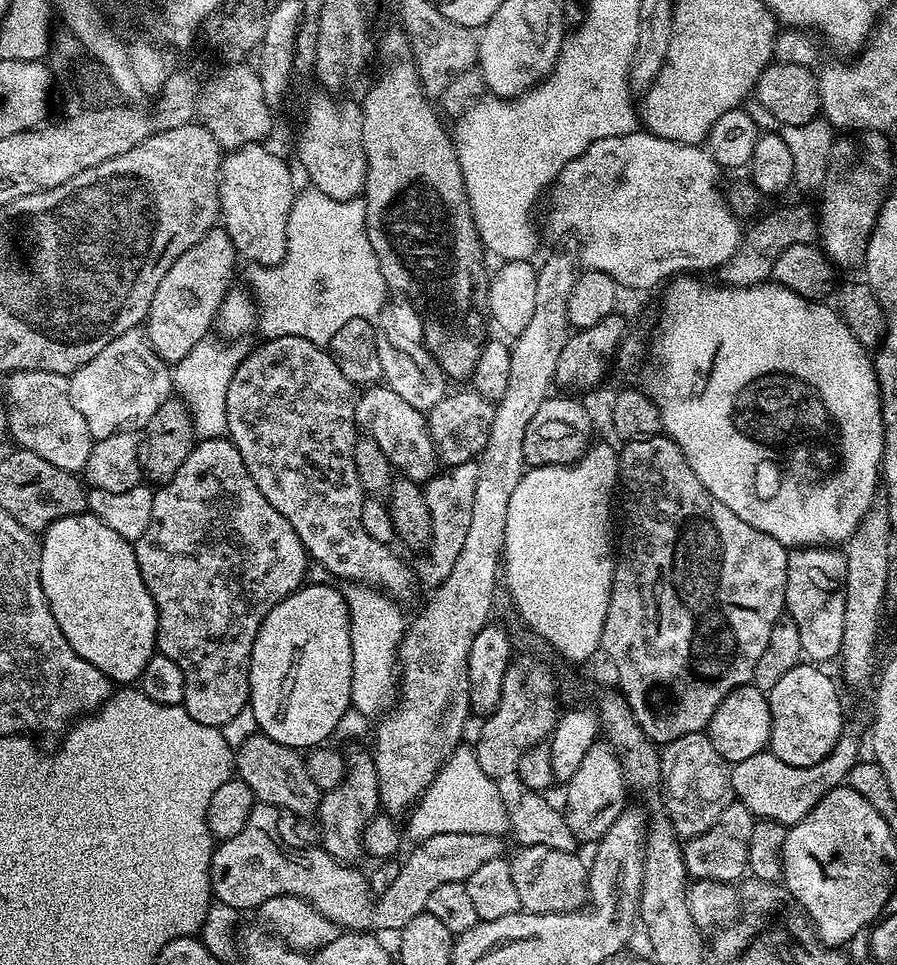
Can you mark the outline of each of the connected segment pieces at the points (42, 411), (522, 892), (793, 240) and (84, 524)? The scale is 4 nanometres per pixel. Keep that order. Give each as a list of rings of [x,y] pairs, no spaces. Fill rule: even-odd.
[[[26,370],[11,373],[7,380],[6,403],[11,439],[16,439],[23,451],[38,454],[38,458],[46,458],[46,462],[58,466],[58,470],[83,473],[94,441],[90,426],[86,426],[82,414],[74,410],[74,402],[70,402],[68,377],[44,370]]]
[[[550,846],[521,847],[516,857],[511,857],[511,874],[517,887],[518,902],[526,912],[550,914],[575,912],[585,903],[588,895],[589,865],[579,860],[576,852],[550,850]]]
[[[784,208],[781,212],[772,212],[769,216],[761,215],[756,225],[745,231],[740,240],[738,250],[729,258],[728,263],[719,269],[719,283],[733,288],[749,288],[772,280],[774,262],[778,262],[778,254],[782,250],[790,250],[790,246],[810,244],[818,236],[818,216],[808,208]]]
[[[94,515],[67,516],[42,533],[40,577],[66,642],[117,685],[135,685],[157,651],[156,607],[142,582],[135,547]]]

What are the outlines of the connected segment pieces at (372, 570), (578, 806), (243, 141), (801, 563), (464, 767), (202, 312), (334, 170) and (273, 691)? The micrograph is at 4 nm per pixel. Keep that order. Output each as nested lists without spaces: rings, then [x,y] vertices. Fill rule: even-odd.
[[[283,336],[273,340],[265,339],[264,344],[260,344],[256,349],[249,351],[245,355],[244,361],[234,370],[234,378],[230,378],[230,386],[226,390],[226,426],[228,427],[226,436],[232,441],[232,445],[242,454],[242,462],[246,462],[246,470],[250,470],[250,478],[262,490],[266,502],[294,526],[294,534],[302,542],[302,546],[307,550],[309,557],[316,560],[334,576],[341,576],[344,582],[355,582],[357,584],[367,584],[370,588],[377,588],[379,592],[386,593],[390,599],[397,602],[412,600],[416,596],[418,589],[418,577],[413,565],[407,564],[396,552],[391,552],[389,545],[382,541],[376,541],[363,528],[362,508],[366,499],[364,488],[358,482],[358,470],[354,470],[354,454],[356,453],[356,442],[358,439],[358,425],[356,423],[356,401],[358,399],[357,389],[338,370],[338,362],[334,362],[331,352],[325,350],[321,345],[314,342],[306,342],[306,338],[294,338],[293,336]]]
[[[597,742],[590,746],[590,750],[586,750],[582,766],[578,766],[576,773],[567,780],[563,788],[564,821],[580,842],[584,840],[599,842],[606,834],[606,830],[614,826],[618,814],[622,814],[626,807],[624,767],[620,764],[619,756],[613,752],[611,744],[607,742]]]
[[[244,62],[229,63],[227,65],[229,68],[224,68],[217,76],[210,77],[208,84],[206,80],[202,88],[202,99],[198,104],[198,120],[206,130],[210,130],[210,134],[214,134],[214,142],[218,142],[222,150],[244,148],[247,144],[267,141],[268,131],[272,128],[273,109],[262,94],[260,73],[255,67],[247,68],[246,65]]]
[[[828,546],[798,548],[788,553],[784,606],[787,615],[794,618],[794,626],[798,626],[802,650],[809,661],[835,661],[840,655],[845,625],[846,572],[845,553]]]
[[[457,750],[448,757],[443,768],[437,772],[427,792],[420,795],[407,817],[406,832],[419,842],[434,838],[434,834],[490,834],[500,836],[509,831],[508,812],[500,797],[501,785],[491,780],[482,766],[478,766],[475,751]]]
[[[217,226],[175,260],[170,270],[166,270],[166,278],[162,278],[162,282],[158,282],[158,290],[154,290],[154,302],[150,302],[146,317],[148,344],[165,364],[176,365],[209,335],[208,328],[210,332],[216,311],[233,287],[232,275],[236,272],[236,260],[236,247],[223,227]]]
[[[320,94],[324,96],[312,96],[308,100],[308,105],[304,108],[304,121],[300,124],[300,133],[296,136],[296,156],[300,159],[300,164],[304,167],[304,172],[309,176],[311,187],[322,190],[322,194],[330,194],[330,198],[338,198],[339,200],[355,200],[363,193],[364,190],[364,179],[366,178],[366,154],[362,150],[362,118],[364,113],[361,105],[356,104],[352,100],[340,100],[344,98],[333,98],[328,94]]]
[[[308,582],[272,607],[254,638],[250,658],[250,705],[263,735],[274,738],[274,742],[282,742],[282,746],[297,750],[311,750],[333,739],[339,720],[352,707],[351,633],[348,603],[339,587],[336,589],[328,584]]]

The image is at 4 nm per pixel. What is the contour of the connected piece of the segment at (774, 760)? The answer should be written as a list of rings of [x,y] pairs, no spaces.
[[[846,730],[841,733],[834,750],[814,766],[796,767],[782,762],[770,750],[754,754],[743,762],[731,765],[729,776],[733,797],[759,819],[778,821],[792,827],[806,816],[834,788],[841,787],[850,770],[859,763],[860,742],[856,735]]]

